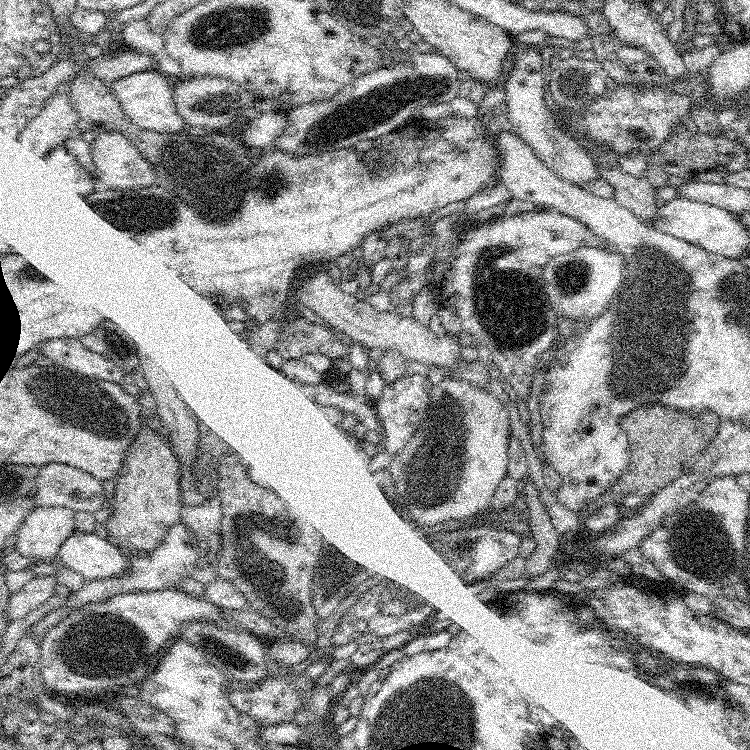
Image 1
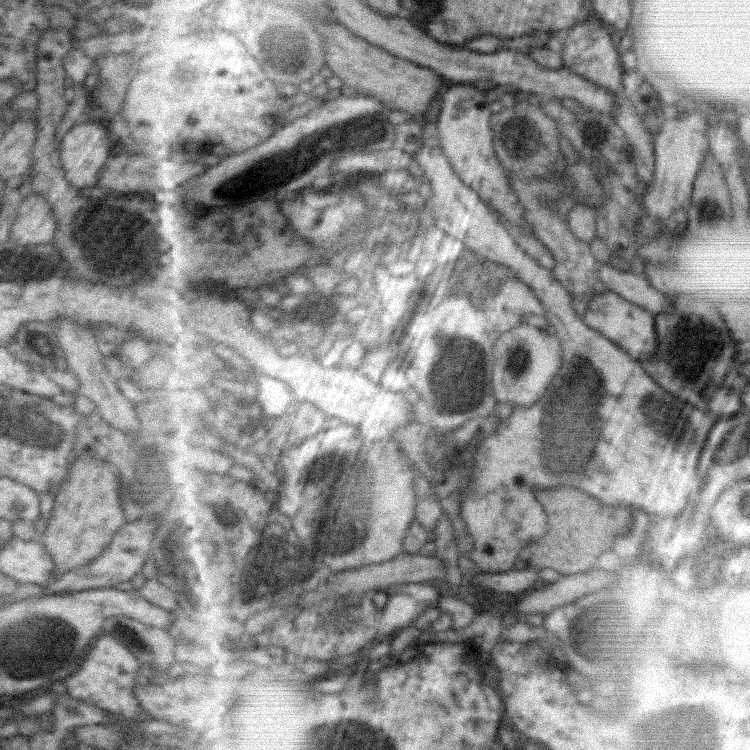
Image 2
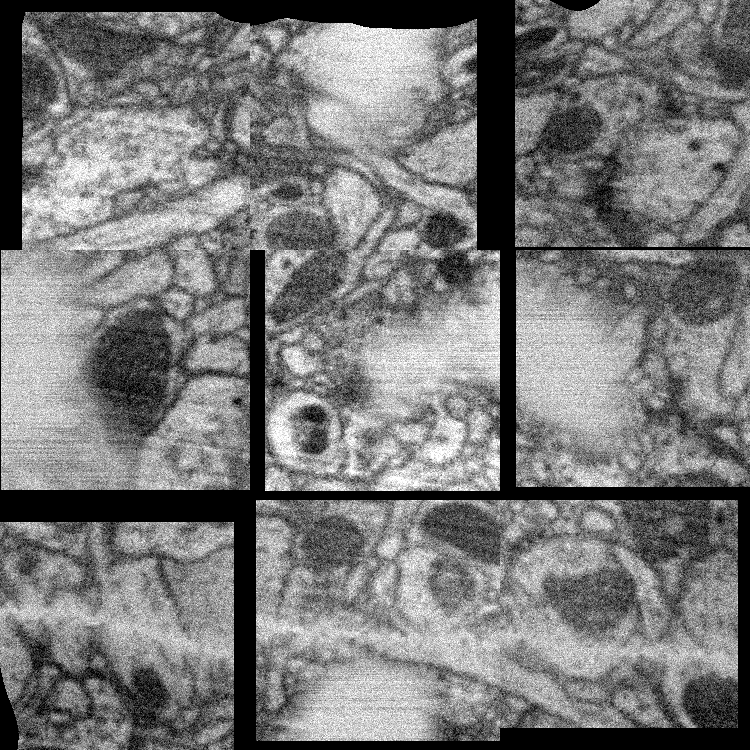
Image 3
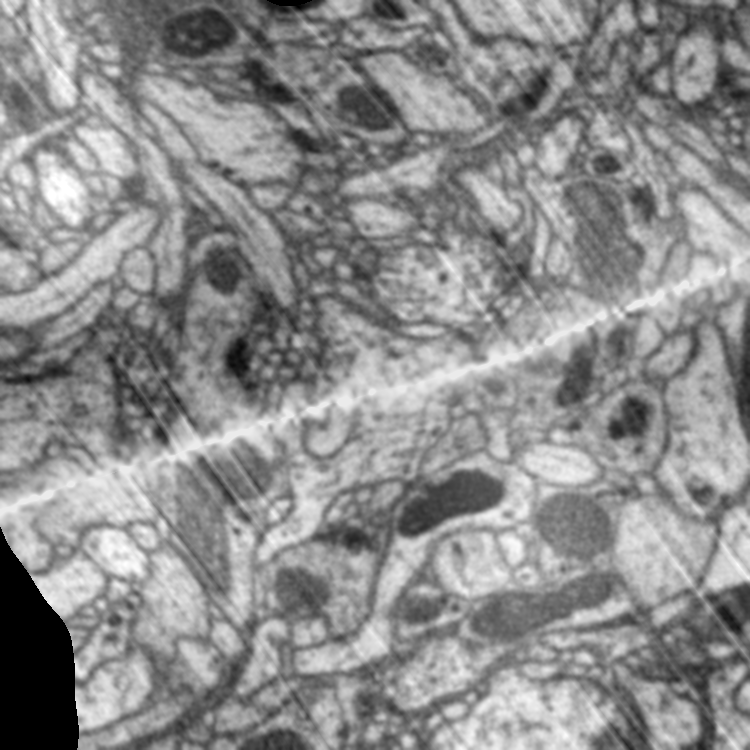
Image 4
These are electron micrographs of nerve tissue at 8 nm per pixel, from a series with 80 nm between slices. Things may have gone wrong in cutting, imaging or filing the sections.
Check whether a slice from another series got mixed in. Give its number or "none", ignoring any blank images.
none

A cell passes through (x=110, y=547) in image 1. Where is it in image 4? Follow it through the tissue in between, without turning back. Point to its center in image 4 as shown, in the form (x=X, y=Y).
(x=117, y=553)

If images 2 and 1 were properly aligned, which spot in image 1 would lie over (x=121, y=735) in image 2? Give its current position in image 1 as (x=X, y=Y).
(x=218, y=746)

